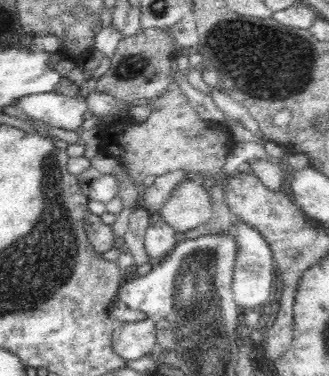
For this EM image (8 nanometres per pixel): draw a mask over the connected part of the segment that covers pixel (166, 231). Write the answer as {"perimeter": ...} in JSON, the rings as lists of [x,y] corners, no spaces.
{"perimeter":[[[161,218],[147,228],[144,247],[152,267],[157,266],[177,246],[176,231]]]}

